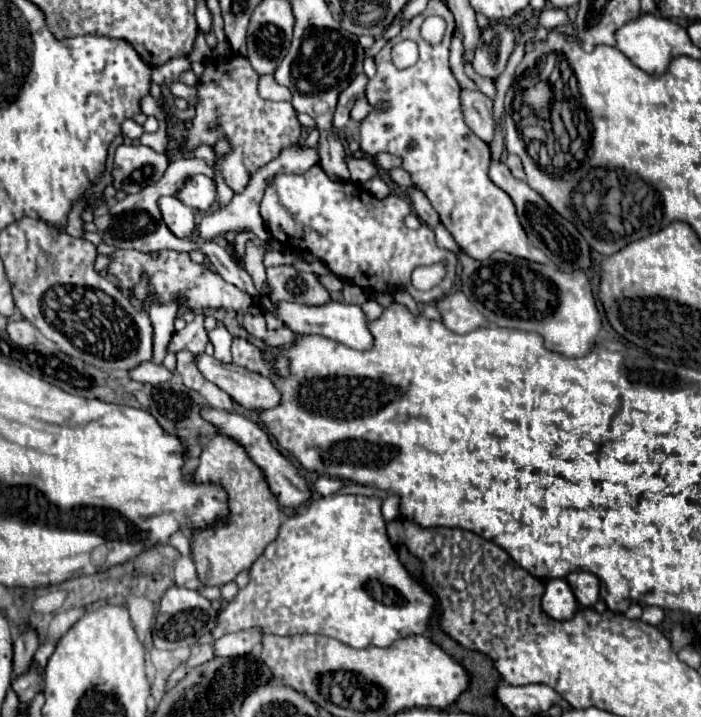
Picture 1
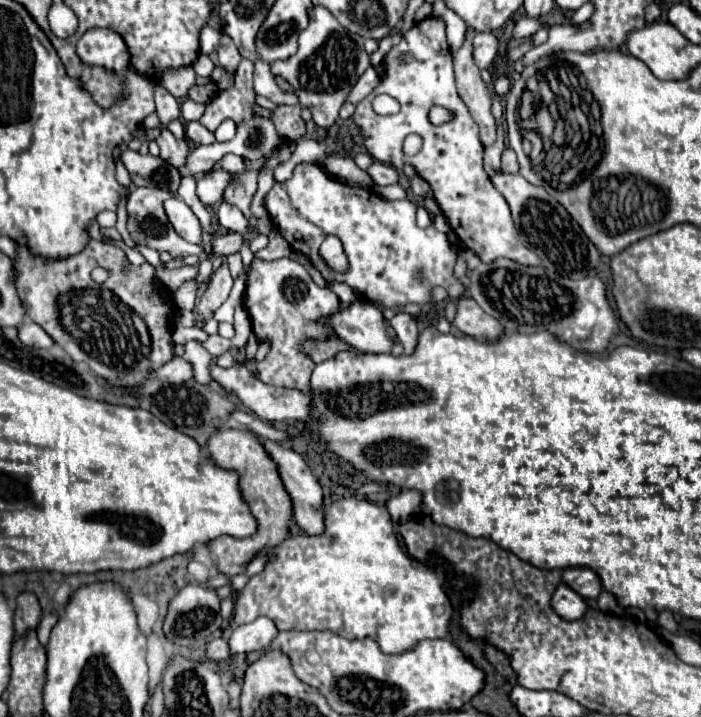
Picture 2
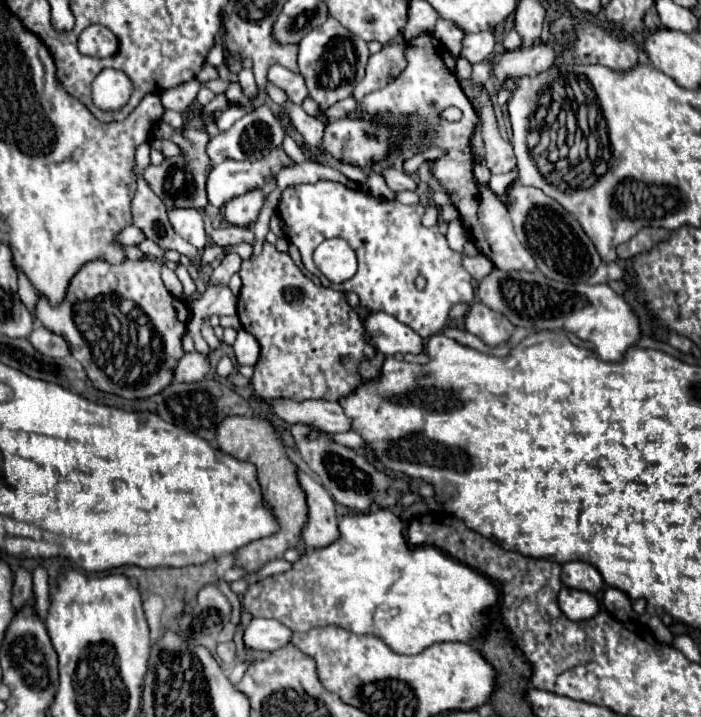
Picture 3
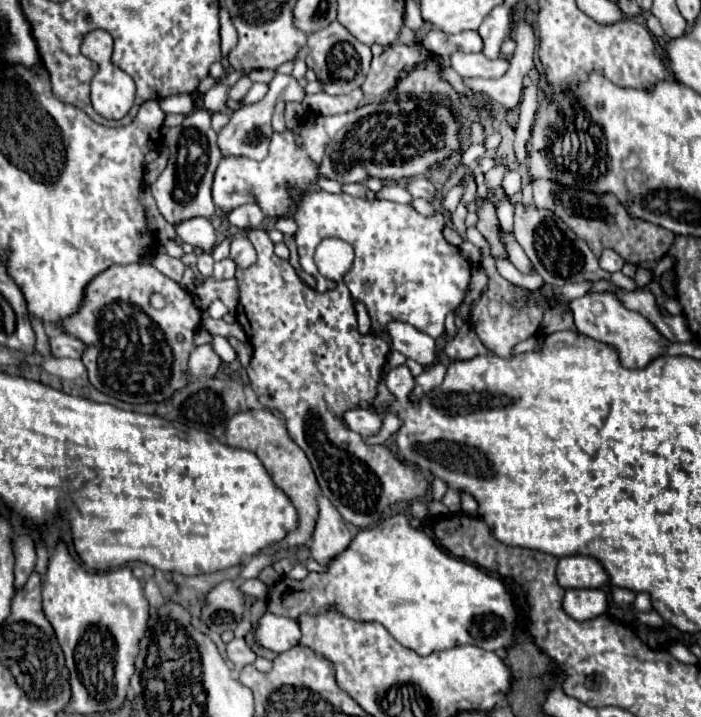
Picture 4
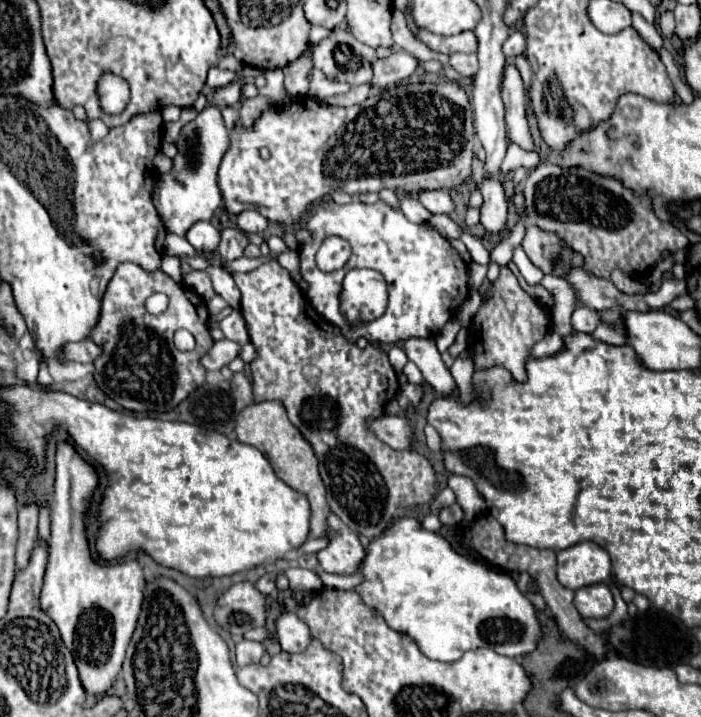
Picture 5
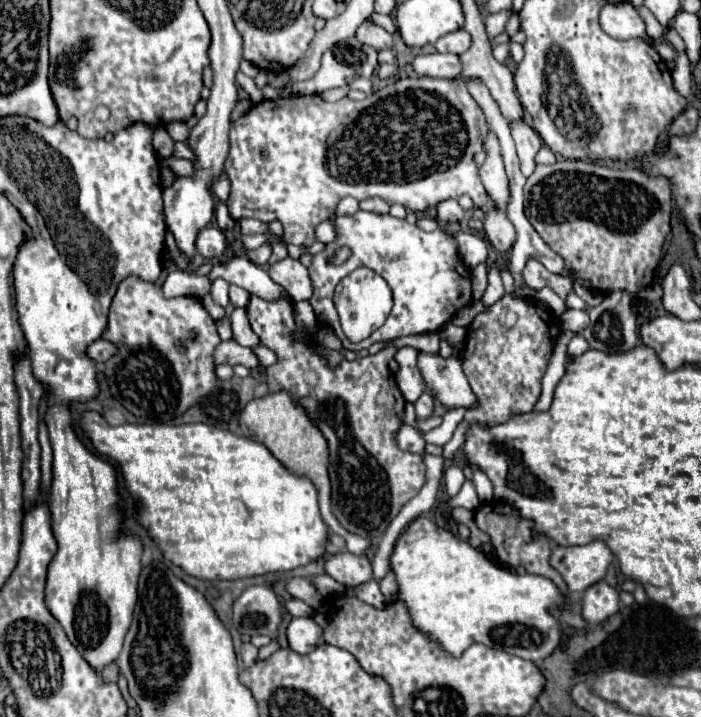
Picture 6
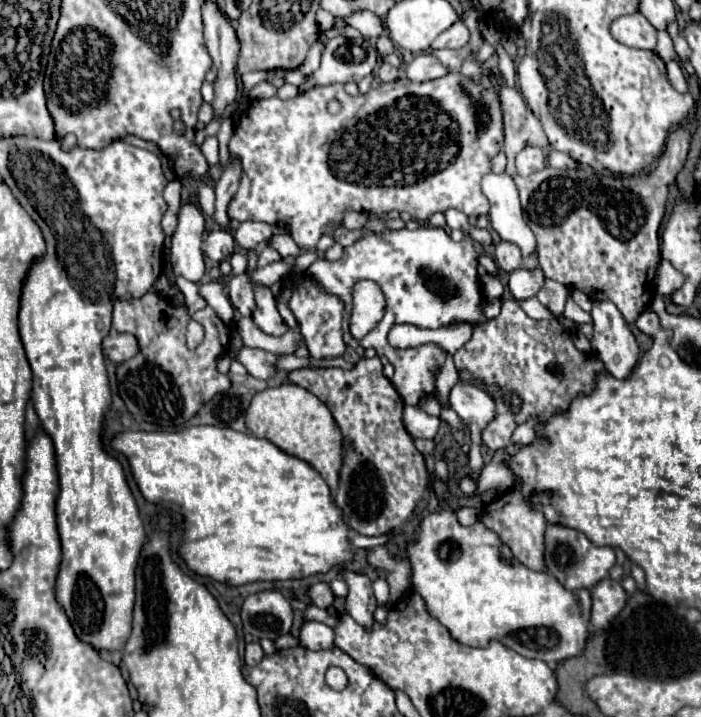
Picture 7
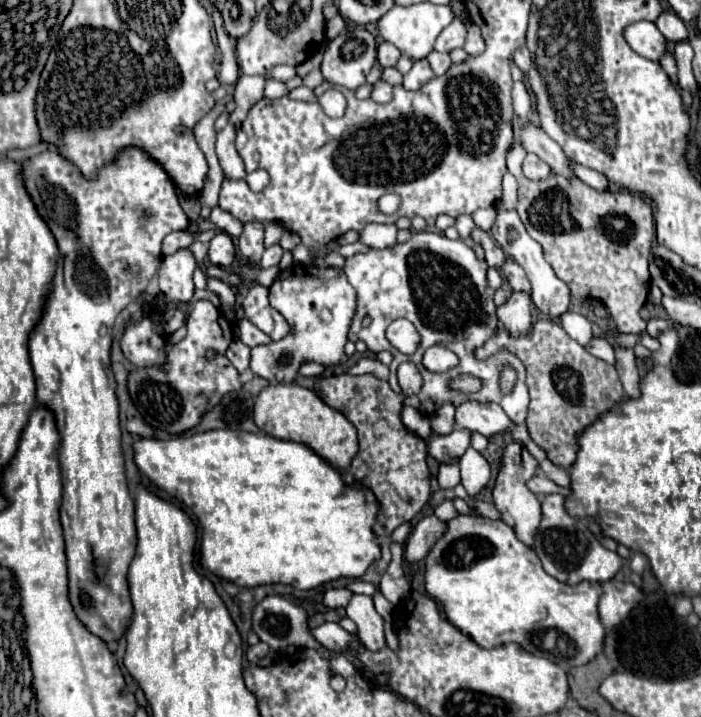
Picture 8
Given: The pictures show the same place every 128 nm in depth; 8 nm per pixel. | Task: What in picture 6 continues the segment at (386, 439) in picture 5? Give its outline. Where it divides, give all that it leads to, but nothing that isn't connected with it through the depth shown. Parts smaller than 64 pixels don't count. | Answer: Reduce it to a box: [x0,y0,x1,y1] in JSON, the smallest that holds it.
[394,424,424,454]

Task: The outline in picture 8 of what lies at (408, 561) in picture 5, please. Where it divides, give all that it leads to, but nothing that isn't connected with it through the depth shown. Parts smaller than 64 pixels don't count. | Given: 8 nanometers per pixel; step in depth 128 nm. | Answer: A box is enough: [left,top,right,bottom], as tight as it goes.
[424,516,604,670]

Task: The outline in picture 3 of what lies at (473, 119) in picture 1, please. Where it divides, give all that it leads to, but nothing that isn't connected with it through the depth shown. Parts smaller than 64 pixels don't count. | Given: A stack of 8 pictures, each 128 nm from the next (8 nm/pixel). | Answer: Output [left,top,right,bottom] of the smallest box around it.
[456,56,516,174]

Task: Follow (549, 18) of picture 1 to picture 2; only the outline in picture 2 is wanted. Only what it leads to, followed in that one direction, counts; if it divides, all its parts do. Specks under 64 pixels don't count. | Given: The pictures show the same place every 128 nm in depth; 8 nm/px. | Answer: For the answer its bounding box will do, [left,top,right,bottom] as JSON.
[514,18,542,38]

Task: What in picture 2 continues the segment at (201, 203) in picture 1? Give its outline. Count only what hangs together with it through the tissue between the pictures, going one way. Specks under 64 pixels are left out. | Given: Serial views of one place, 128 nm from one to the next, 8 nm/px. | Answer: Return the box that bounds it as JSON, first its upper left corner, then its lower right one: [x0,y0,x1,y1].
[196,172,232,206]

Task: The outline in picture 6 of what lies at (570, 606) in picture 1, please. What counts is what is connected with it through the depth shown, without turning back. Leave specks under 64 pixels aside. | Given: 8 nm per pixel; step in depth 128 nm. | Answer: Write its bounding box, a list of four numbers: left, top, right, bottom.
[580,580,620,624]

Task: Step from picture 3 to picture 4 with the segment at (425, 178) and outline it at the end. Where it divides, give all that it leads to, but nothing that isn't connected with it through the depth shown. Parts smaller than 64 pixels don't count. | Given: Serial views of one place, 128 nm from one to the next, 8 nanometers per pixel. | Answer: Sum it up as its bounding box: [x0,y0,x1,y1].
[466,170,521,258]

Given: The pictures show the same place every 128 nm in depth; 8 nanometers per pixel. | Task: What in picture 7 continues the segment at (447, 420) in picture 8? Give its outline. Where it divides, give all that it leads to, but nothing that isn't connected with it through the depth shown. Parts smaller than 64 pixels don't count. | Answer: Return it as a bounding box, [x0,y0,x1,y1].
[436,354,458,404]

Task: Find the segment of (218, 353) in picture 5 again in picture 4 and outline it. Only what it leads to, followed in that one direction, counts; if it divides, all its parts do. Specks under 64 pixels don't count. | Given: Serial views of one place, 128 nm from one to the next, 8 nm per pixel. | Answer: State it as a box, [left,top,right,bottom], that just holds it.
[188,344,222,378]

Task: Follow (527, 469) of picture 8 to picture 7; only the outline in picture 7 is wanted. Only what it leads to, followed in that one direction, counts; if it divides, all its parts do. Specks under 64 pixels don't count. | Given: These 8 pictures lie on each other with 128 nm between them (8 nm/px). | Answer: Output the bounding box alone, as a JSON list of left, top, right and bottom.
[480,490,548,572]

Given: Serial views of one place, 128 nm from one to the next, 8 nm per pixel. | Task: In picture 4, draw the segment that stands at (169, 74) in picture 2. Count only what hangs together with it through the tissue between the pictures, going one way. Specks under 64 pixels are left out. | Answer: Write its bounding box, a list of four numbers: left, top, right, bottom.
[160,94,194,114]

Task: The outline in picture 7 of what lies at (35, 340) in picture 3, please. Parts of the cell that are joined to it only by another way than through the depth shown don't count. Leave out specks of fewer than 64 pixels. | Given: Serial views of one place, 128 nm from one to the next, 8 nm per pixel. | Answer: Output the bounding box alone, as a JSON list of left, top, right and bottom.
[102,334,138,364]

